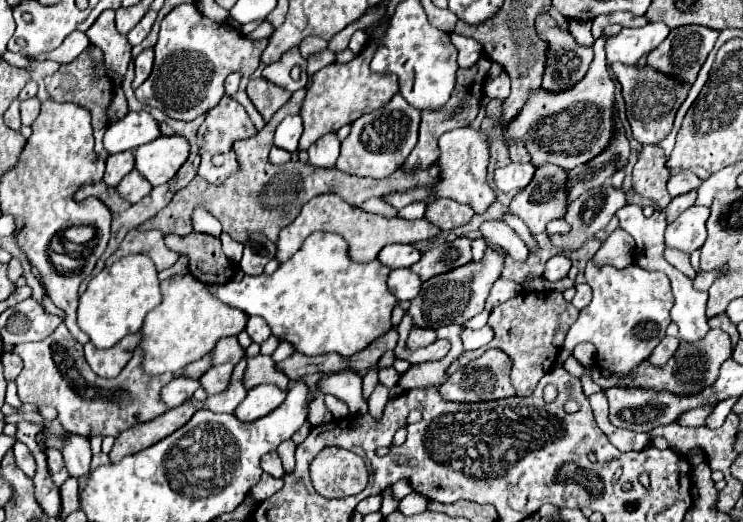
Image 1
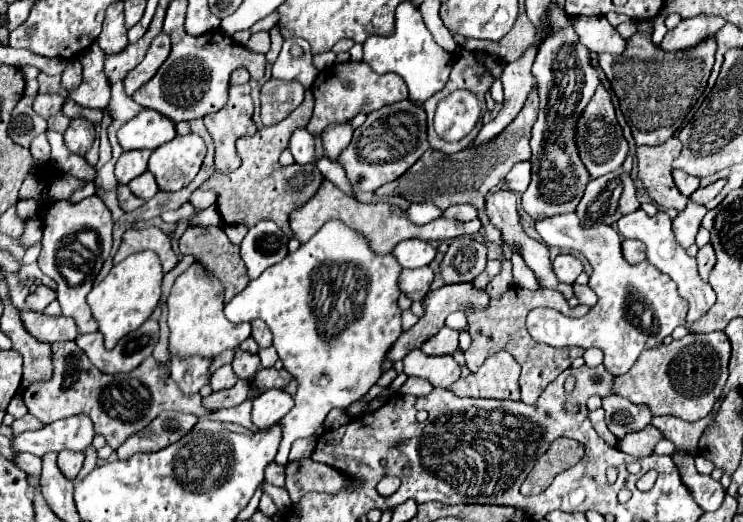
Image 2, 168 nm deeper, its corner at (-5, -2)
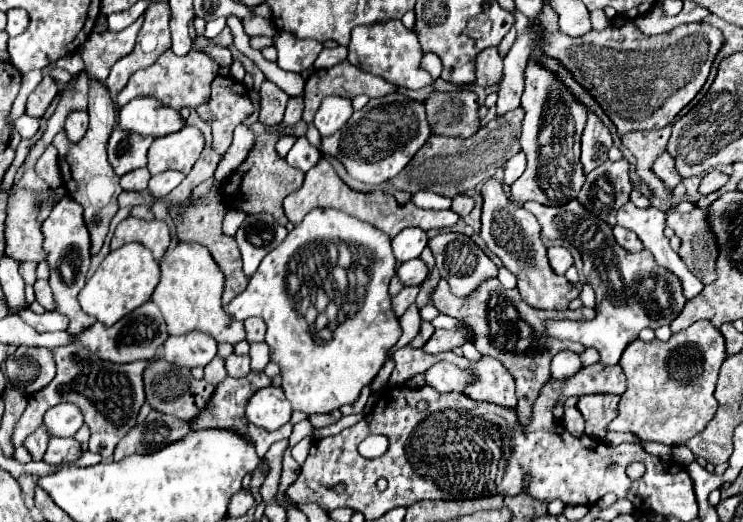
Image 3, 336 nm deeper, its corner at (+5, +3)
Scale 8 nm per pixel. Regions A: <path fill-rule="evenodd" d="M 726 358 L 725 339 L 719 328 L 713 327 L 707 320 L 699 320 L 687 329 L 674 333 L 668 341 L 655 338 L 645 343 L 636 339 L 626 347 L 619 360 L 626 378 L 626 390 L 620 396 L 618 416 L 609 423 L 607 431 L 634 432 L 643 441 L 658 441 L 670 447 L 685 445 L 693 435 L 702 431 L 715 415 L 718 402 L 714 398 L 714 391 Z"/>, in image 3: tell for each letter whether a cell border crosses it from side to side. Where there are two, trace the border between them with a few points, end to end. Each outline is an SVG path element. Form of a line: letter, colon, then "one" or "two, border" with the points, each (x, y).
A: one

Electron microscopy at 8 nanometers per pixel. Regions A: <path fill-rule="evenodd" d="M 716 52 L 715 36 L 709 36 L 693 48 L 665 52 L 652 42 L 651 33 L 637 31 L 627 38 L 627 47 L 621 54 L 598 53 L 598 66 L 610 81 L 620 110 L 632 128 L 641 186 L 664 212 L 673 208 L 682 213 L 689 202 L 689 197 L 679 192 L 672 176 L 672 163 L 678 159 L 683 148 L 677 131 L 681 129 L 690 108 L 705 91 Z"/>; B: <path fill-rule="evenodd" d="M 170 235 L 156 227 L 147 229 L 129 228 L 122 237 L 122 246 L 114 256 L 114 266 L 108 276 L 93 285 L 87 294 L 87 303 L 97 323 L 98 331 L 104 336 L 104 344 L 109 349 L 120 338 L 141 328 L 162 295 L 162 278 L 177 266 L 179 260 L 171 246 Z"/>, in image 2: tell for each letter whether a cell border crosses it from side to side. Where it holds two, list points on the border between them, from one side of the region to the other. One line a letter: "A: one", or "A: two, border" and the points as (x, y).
A: two, border (676, 135), (674, 134), (662, 143), (655, 145), (637, 146)
B: two, border (114, 265), (131, 253), (148, 249), (159, 257), (161, 267), (165, 273)

